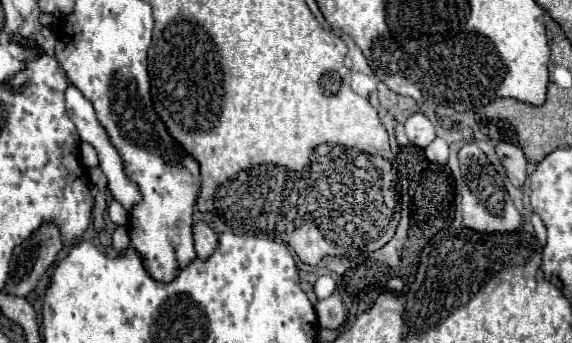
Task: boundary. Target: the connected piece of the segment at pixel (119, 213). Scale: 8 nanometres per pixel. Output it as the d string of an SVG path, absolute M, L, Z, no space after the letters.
M112 200L110 206L108 206L108 216L110 216L110 220L112 220L114 224L118 224L118 226L126 226L128 210L126 210L122 204L118 204L118 200Z

